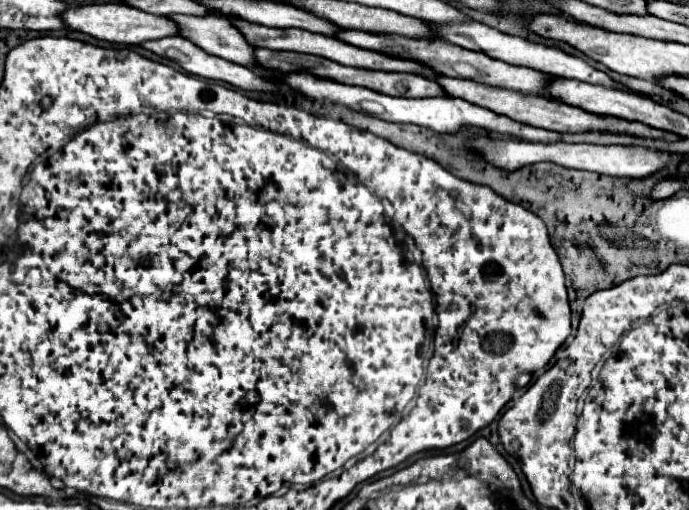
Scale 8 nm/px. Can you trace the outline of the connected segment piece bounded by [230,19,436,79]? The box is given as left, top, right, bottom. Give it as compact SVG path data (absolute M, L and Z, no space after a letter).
M232 19L230 21L240 33L242 37L248 41L248 45L252 47L264 47L264 49L274 49L274 51L294 51L294 53L308 53L308 55L318 55L330 61L336 61L340 65L348 65L348 67L362 67L362 69L384 69L384 71L402 71L402 73L416 73L422 77L436 77L434 71L424 69L424 65L416 65L416 61L404 61L398 57L388 57L384 53L376 53L376 51L368 51L368 49L360 49L354 45L346 45L342 41L338 41L336 37L328 37L328 35L320 35L320 33L310 33L304 29L274 29L274 27L266 27L266 25L256 25L244 19Z

